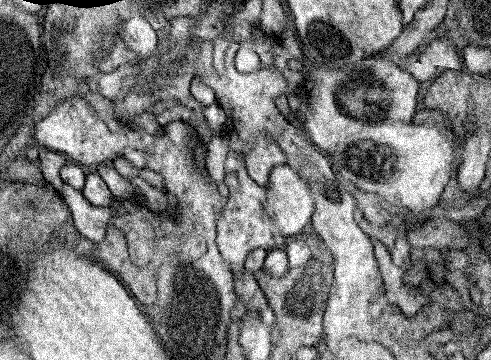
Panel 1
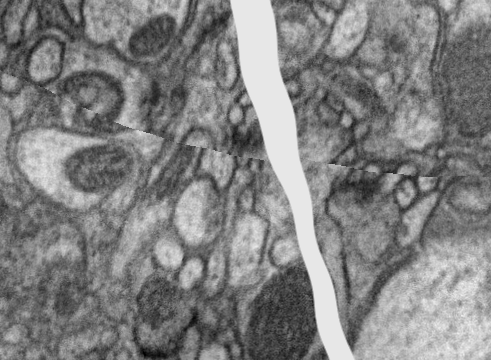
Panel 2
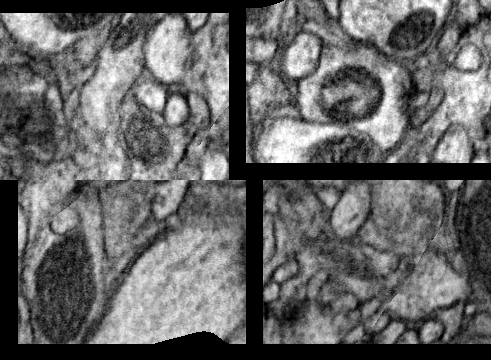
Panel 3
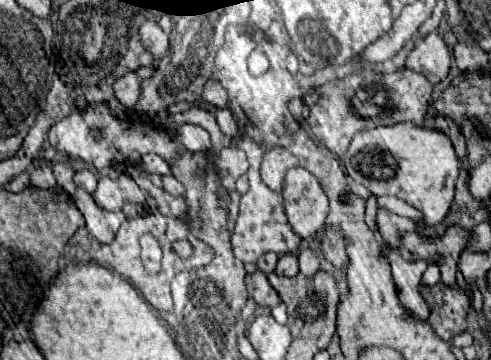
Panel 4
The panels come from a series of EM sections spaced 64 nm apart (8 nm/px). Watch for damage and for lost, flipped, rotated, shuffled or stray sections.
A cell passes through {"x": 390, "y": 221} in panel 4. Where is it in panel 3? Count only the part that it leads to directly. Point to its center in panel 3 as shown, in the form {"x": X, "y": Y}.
{"x": 85, "y": 51}

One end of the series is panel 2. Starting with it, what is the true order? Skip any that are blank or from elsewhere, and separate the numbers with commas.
2, 3, 1, 4

